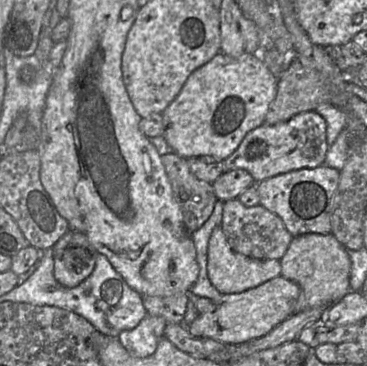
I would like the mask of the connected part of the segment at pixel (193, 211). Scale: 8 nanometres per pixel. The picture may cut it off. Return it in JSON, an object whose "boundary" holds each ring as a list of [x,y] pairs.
{"boundary":[[[171,152],[161,156],[168,180],[171,184],[172,191],[176,202],[178,203],[183,223],[189,233],[199,229],[210,217],[217,197],[211,183],[198,179],[190,170],[188,159]]]}

